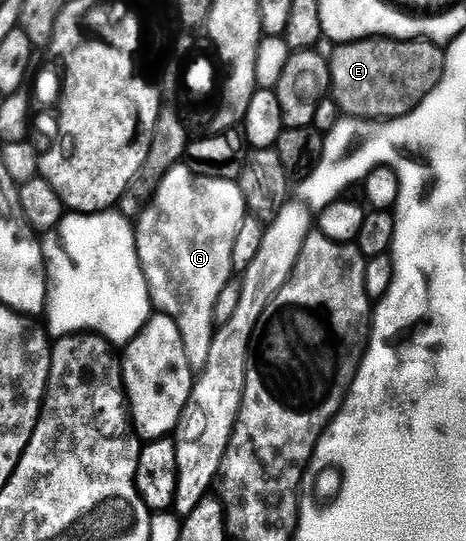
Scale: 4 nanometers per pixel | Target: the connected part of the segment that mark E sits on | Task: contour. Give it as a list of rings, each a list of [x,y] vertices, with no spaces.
[[[361,38],[359,42],[343,42],[333,47],[334,55],[329,55],[330,64],[330,88],[332,97],[339,111],[343,115],[351,118],[369,118],[371,120],[385,120],[387,118],[399,118],[405,114],[410,114],[424,100],[424,96],[428,96],[428,92],[432,92],[432,88],[436,88],[436,84],[440,84],[442,73],[446,67],[446,52],[439,43],[427,42],[425,40],[411,40],[408,38]]]

